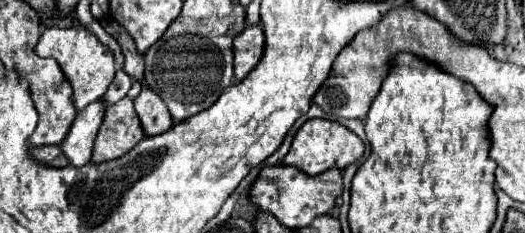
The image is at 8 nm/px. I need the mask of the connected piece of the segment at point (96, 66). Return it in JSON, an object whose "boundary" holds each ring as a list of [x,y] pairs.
{"boundary":[[[73,26],[73,28],[47,28],[43,36],[39,38],[39,44],[35,48],[39,56],[51,56],[61,66],[65,78],[69,80],[73,88],[73,104],[77,110],[83,110],[87,104],[101,100],[101,96],[107,92],[113,76],[115,76],[115,62],[113,52],[103,46],[93,32],[89,32],[85,26]]]}

